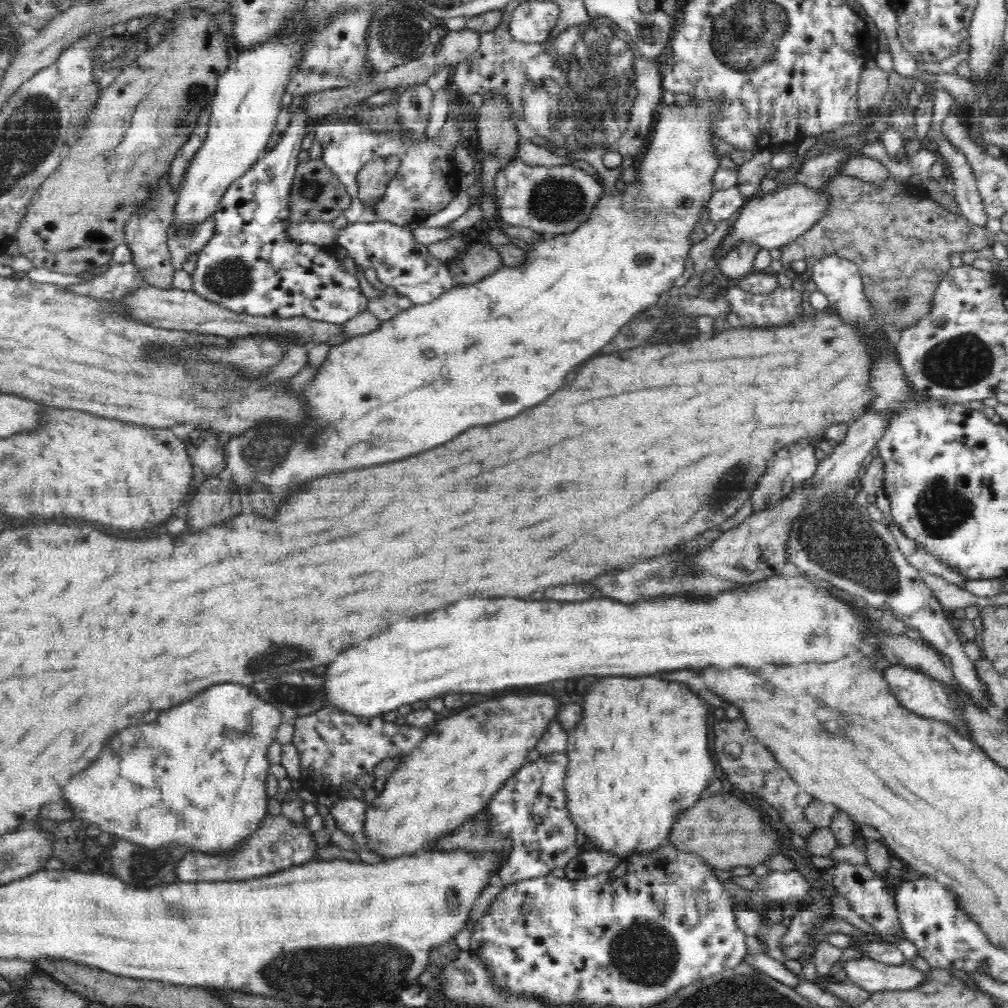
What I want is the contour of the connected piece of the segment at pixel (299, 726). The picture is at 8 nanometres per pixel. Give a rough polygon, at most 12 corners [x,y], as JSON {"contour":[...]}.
{"contour":[[332,706],[294,721],[307,789],[410,754],[431,727]]}

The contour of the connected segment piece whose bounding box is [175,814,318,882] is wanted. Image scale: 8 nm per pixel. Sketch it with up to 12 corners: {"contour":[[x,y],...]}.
{"contour":[[268,814],[240,846],[186,853],[182,882],[250,881],[307,864],[314,832]]}

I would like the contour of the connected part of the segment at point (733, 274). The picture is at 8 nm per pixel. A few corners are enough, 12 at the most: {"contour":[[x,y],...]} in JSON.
{"contour":[[738,244],[718,262],[721,273],[733,283],[754,272],[760,249]]}

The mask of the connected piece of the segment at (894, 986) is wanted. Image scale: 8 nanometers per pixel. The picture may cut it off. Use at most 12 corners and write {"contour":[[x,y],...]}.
{"contour":[[861,958],[846,961],[848,981],[870,993],[913,990],[925,973]]}

